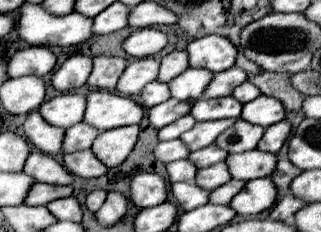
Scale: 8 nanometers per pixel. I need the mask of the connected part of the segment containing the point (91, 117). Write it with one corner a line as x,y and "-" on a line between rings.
106,90
90,92
86,96
86,102
88,106
84,122
100,132
128,124
140,124
144,114
144,110
134,100

